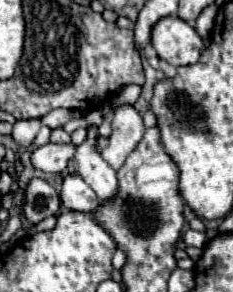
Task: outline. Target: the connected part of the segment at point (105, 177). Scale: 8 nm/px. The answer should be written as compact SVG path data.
M90 127L84 143L76 147L76 153L72 157L72 165L76 173L96 191L100 201L110 201L114 195L118 195L118 179L116 171L102 159L100 151L96 149L98 129Z

